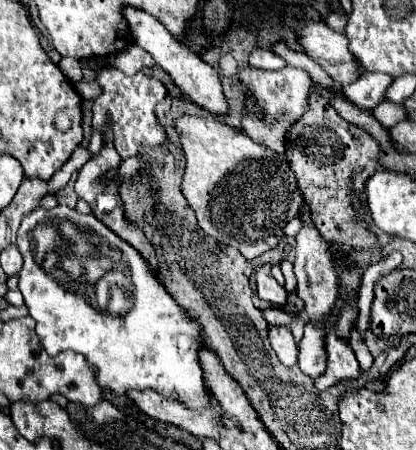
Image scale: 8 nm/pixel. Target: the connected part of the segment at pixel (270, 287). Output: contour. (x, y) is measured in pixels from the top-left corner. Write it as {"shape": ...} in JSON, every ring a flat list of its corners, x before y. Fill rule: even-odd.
{"shape":[[263,263,255,269,255,281,257,281,257,295,263,301,269,301,273,305,283,305,285,303,287,291,271,275,271,263]]}

